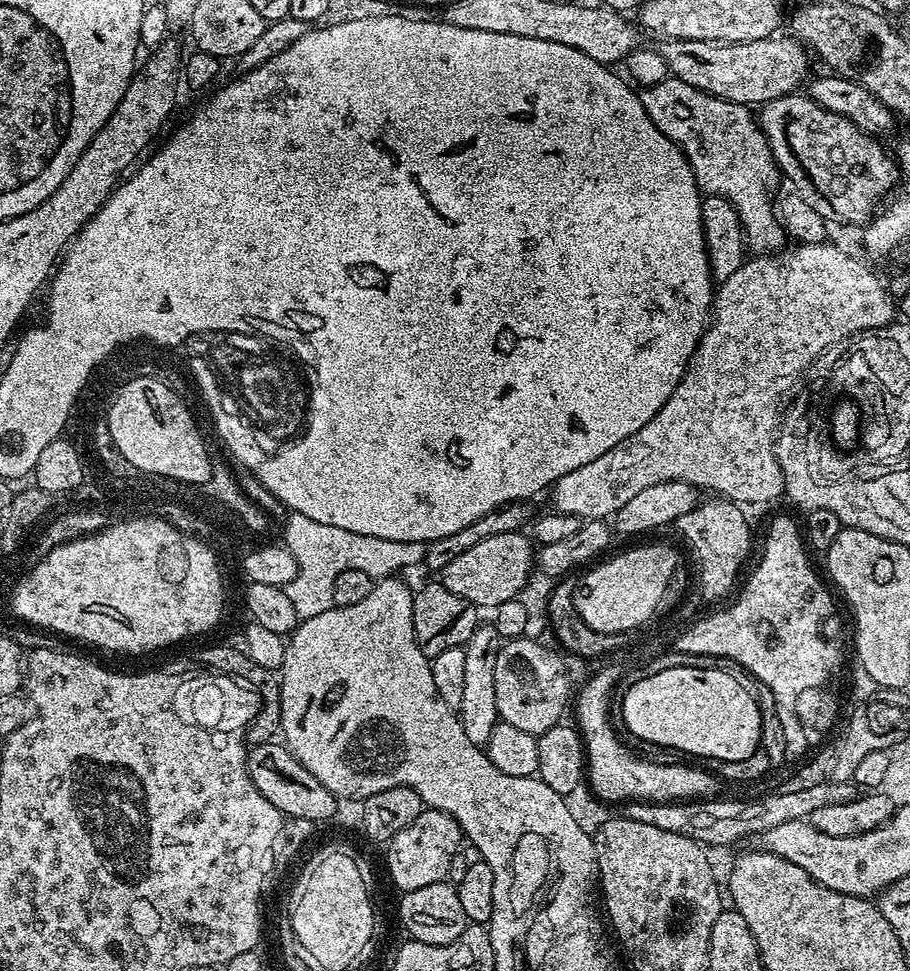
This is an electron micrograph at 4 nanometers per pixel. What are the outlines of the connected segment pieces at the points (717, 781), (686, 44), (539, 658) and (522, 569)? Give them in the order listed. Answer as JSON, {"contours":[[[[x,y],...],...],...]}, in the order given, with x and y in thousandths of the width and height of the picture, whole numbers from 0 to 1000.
{"contours":[[[[669,684],[662,687],[660,692],[655,692],[642,704],[642,710],[637,713],[637,718],[632,718],[633,742],[635,753],[642,764],[642,777],[644,780],[644,803],[651,815],[664,826],[711,825],[711,826],[746,826],[746,825],[769,825],[779,822],[787,822],[792,819],[791,811],[793,804],[791,800],[775,795],[773,790],[760,787],[720,787],[710,785],[698,774],[693,774],[675,756],[675,752],[668,743],[668,723],[674,720],[673,708],[677,704],[684,692],[682,685]]],[[[866,35],[810,45],[735,41],[727,53],[742,81],[808,107],[842,108],[851,101],[871,98],[878,92],[875,90],[889,81],[890,55],[878,41]]],[[[581,657],[557,660],[544,680],[543,711],[546,712],[546,726],[551,743],[563,746],[570,752],[592,758],[607,751],[619,740],[622,725],[626,723],[626,700],[619,680],[604,667]]],[[[569,547],[543,550],[543,554],[530,554],[530,558],[521,558],[516,566],[508,566],[503,575],[490,579],[490,583],[481,591],[481,597],[490,604],[490,608],[503,612],[503,616],[512,616],[512,620],[522,622],[524,627],[544,628],[552,620],[560,620],[573,613],[571,609],[579,604],[584,589],[587,589],[587,560],[575,547]]]]}

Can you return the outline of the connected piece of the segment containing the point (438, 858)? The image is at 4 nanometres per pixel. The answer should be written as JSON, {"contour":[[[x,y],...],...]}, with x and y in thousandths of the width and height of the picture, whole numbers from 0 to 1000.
{"contour":[[[467,831],[446,855],[437,855],[437,859],[425,866],[427,904],[440,913],[441,920],[485,909],[501,886],[505,865],[508,869],[508,858],[500,842],[486,834]]]}

